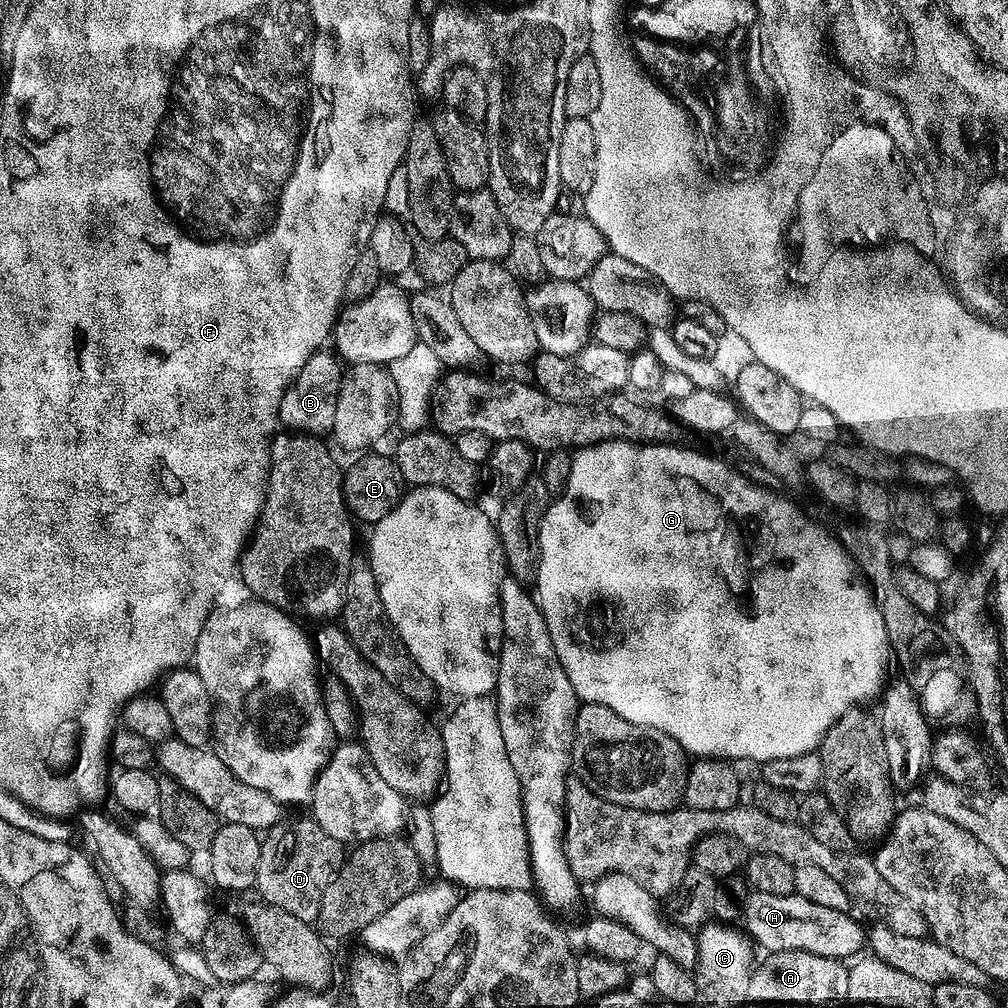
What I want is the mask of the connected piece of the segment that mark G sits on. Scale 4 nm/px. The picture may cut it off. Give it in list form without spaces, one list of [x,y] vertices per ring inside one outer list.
[[[603,440],[589,448],[581,448],[572,457],[570,466],[570,478],[566,482],[564,491],[559,493],[549,503],[546,514],[542,518],[540,527],[540,564],[536,568],[534,581],[534,595],[540,605],[542,614],[546,618],[546,630],[550,630],[550,638],[554,642],[554,650],[562,662],[570,678],[577,696],[585,704],[597,704],[598,706],[610,706],[614,714],[622,714],[626,722],[634,722],[638,726],[657,728],[670,738],[674,738],[684,751],[696,758],[727,758],[731,761],[740,758],[756,759],[759,762],[773,760],[774,758],[794,758],[798,754],[806,754],[819,749],[824,736],[846,714],[846,710],[863,705],[872,695],[885,687],[884,667],[890,664],[890,649],[888,646],[888,635],[886,634],[886,622],[882,622],[882,610],[878,610],[876,599],[872,596],[872,589],[858,575],[858,569],[852,563],[851,556],[845,552],[837,539],[822,528],[819,528],[806,513],[795,508],[788,501],[783,500],[782,495],[767,488],[759,487],[742,475],[739,471],[734,472],[728,465],[704,452],[695,452],[692,448],[679,448],[679,443],[671,444],[638,444],[631,440]]]

